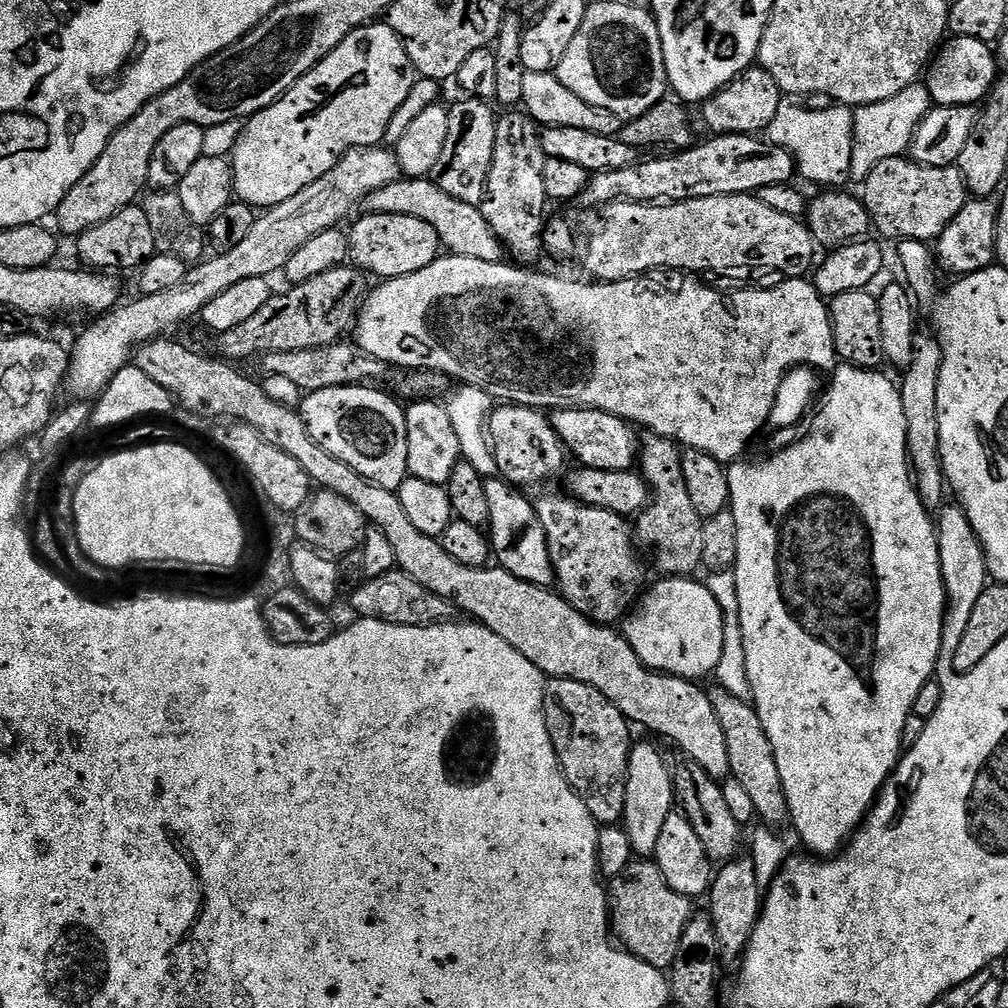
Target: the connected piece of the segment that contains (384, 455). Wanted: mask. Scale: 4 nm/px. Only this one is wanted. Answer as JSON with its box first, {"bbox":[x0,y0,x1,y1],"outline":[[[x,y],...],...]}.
{"bbox":[298,386,409,493],"outline":[[[349,386],[310,392],[301,400],[298,411],[302,422],[306,422],[306,430],[310,430],[310,438],[322,450],[334,454],[334,458],[342,458],[346,466],[358,470],[370,482],[397,493],[409,477],[406,418],[401,401],[376,388],[379,387]]]}

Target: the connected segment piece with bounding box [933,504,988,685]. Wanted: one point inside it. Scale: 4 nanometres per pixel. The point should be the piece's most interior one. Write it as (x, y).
(962, 560)

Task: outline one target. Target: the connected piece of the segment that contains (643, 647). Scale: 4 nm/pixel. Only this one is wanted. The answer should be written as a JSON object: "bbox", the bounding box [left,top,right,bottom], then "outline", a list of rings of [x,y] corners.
{"bbox":[622,576,724,681],"outline":[[[686,576],[660,578],[650,588],[639,597],[622,624],[624,637],[634,648],[634,653],[655,672],[666,672],[669,676],[682,676],[685,680],[694,681],[699,681],[700,676],[711,677],[722,658],[724,645],[724,615],[718,606],[718,598],[710,594],[707,583],[700,581],[699,584],[696,578]]]}

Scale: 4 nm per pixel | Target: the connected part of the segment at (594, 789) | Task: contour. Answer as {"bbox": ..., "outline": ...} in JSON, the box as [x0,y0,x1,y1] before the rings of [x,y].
{"bbox":[544,676,634,825],"outline":[[[561,676],[549,679],[544,685],[544,717],[546,730],[550,730],[550,742],[560,763],[560,771],[567,778],[568,785],[576,791],[578,798],[582,798],[586,810],[590,810],[597,825],[619,825],[624,819],[628,759],[634,743],[630,722],[618,710],[618,706],[614,706],[606,694],[594,690],[594,686],[586,686],[586,682],[574,682]]]}

